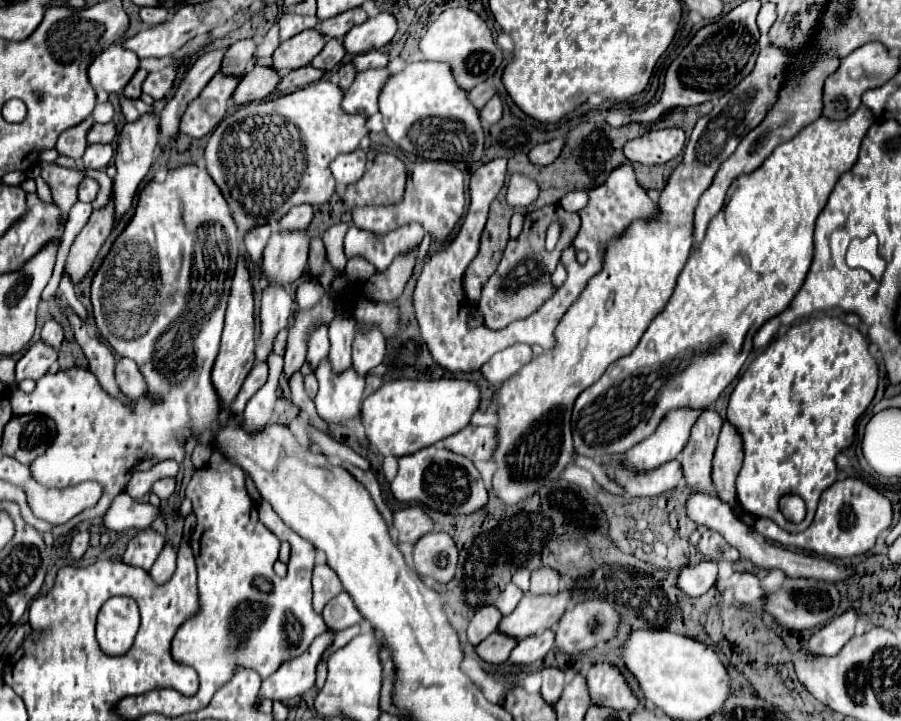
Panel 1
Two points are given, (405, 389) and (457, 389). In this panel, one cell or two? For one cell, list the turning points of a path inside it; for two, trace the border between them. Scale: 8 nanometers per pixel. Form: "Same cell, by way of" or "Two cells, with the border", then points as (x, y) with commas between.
Same cell, by way of (430, 390)

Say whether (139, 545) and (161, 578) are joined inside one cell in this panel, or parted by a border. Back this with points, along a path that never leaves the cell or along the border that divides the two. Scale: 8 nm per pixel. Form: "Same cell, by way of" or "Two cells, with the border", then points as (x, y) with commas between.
Two cells, with the border (149, 571), (150, 568), (154, 565), (154, 562), (156, 562), (156, 560), (160, 557), (163, 547), (166, 546), (168, 542)

